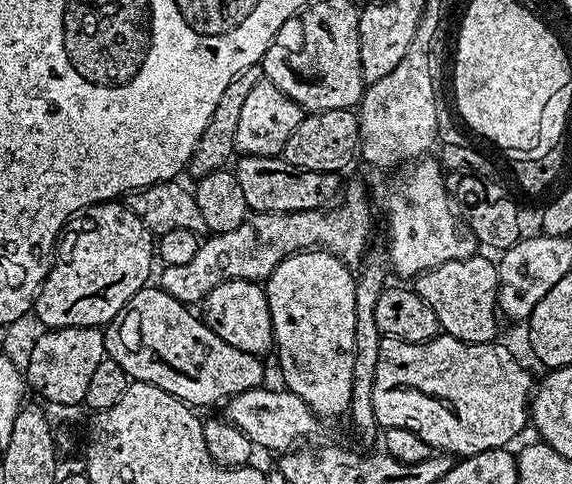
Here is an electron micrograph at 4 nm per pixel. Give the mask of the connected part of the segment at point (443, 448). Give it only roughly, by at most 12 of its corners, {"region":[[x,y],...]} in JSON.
{"region":[[383,337],[379,427],[509,447],[535,379],[501,341]]}

